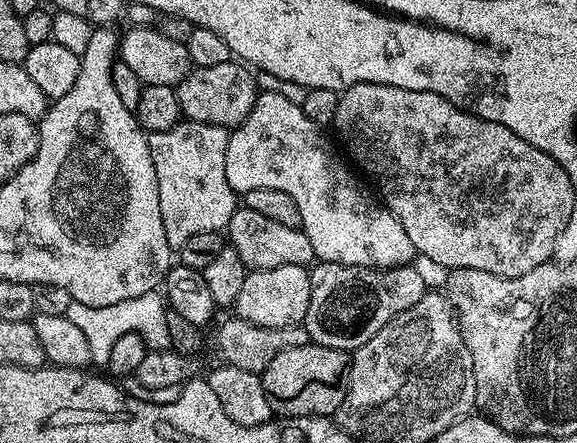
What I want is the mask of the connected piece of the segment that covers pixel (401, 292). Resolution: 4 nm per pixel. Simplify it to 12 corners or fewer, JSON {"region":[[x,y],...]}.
{"region":[[412,263],[311,266],[303,327],[355,351],[426,292]]}

